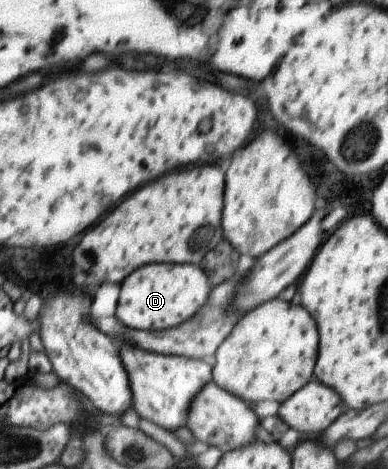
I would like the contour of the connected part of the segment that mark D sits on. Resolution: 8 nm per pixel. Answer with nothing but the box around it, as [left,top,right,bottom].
[115,264,210,331]

